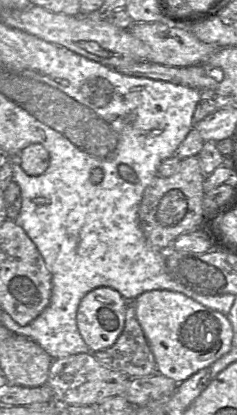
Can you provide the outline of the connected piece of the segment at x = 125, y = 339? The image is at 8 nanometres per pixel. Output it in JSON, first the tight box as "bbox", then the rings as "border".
{"bbox":[93,302,157,378],"border":[[[128,302],[123,331],[109,348],[93,353],[101,364],[130,378],[157,373],[157,365],[136,317],[133,302]]]}

